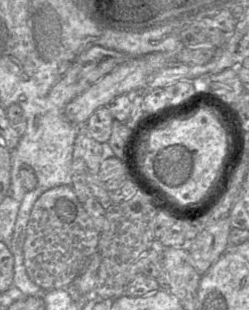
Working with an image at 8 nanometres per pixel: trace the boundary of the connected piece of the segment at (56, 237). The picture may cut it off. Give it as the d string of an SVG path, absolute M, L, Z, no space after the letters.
M69 185L46 190L34 203L23 244L24 265L30 279L45 291L69 286L96 252L100 232Z

